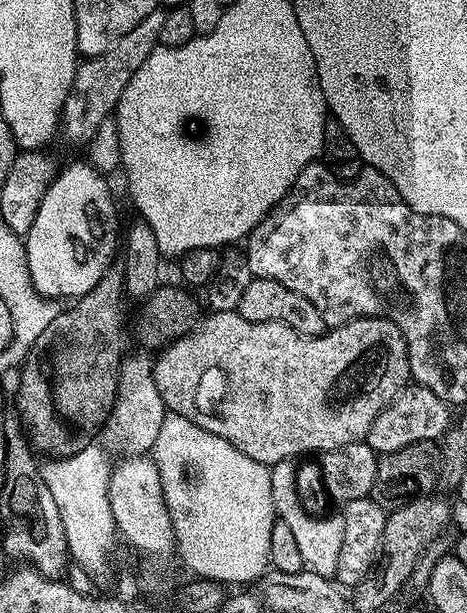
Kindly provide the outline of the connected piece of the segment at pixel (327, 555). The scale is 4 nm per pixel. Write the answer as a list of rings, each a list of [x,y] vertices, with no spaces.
[[[293,459],[279,460],[270,466],[270,490],[273,496],[273,505],[276,518],[288,524],[296,538],[297,547],[300,548],[304,566],[313,573],[322,577],[336,576],[339,563],[342,561],[345,539],[345,521],[341,513],[327,517],[311,515],[302,505],[297,491],[297,467]]]

